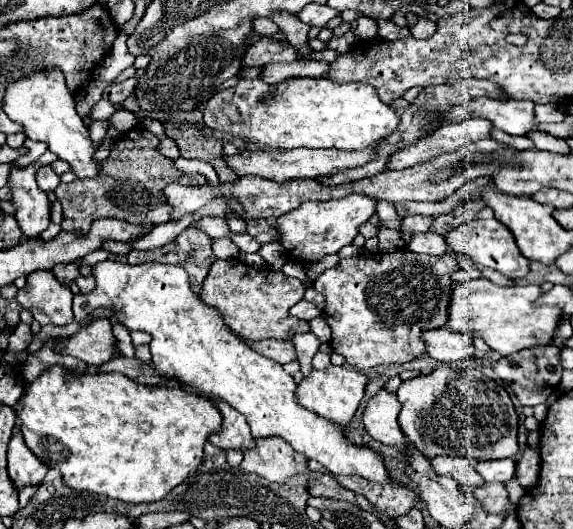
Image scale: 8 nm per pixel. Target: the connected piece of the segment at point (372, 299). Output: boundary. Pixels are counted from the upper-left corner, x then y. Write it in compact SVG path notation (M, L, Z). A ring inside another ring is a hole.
M398 249L392 253L376 251L372 255L358 255L340 259L332 269L320 273L312 287L324 295L324 317L332 329L332 349L340 353L358 371L372 369L376 365L408 363L426 355L426 343L422 333L428 329L440 329L448 323L448 305L452 297L452 271L460 269L458 255L446 251L440 257L420 255L410 249Z

